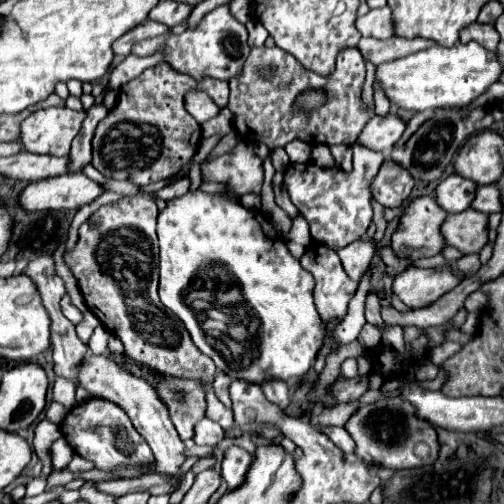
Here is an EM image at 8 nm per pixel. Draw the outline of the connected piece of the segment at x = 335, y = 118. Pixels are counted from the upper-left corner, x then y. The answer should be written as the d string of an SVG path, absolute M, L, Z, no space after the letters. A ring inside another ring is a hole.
M262 46L262 48L252 48L250 56L244 62L244 68L238 76L234 76L232 80L228 80L230 84L230 102L228 102L228 110L234 114L234 128L238 132L238 136L242 140L250 140L250 142L264 142L270 150L278 148L278 146L286 146L292 140L304 140L308 144L346 144L352 146L352 140L356 140L356 132L360 132L360 128L364 128L364 124L374 116L374 108L370 110L362 110L362 84L366 78L366 68L364 68L364 58L360 56L360 52L356 48L344 48L340 52L340 56L336 58L336 68L332 74L318 76L310 70L306 70L302 64L298 64L296 58L292 58L288 52L284 52L282 48L274 46ZM308 88L312 90L322 90L326 92L328 102L318 106L318 108L296 108L296 98L306 92Z

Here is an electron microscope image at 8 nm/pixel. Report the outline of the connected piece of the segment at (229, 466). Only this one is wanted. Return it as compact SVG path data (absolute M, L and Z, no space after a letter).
M230 446L226 450L222 460L222 478L228 482L228 490L236 490L244 484L250 464L252 464L252 456L246 450L238 446Z

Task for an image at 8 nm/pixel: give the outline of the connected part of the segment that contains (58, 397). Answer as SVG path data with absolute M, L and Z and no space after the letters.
M56 376L56 384L54 384L54 400L64 404L68 410L72 406L76 406L76 400L74 400L74 392L76 392L76 386L70 382L70 380L64 380L60 376Z

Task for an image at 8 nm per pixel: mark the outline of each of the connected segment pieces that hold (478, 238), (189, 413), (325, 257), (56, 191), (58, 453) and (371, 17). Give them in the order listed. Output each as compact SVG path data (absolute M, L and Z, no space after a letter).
M472 208L450 214L442 224L442 234L448 246L454 246L464 254L480 252L488 242L488 216Z
M124 364L124 370L146 380L158 392L182 440L194 436L194 426L206 416L206 390L200 380L174 376L156 378L156 372L146 364Z
M312 244L300 264L314 276L314 302L322 316L322 322L330 322L332 318L344 318L348 310L348 302L352 300L358 284L348 278L342 270L342 262L332 248Z
M62 174L40 182L30 182L18 196L24 210L78 210L104 190L84 174Z
M58 438L54 444L52 444L52 470L64 470L70 460L74 456L74 450L68 446L68 442L64 438Z
M376 8L370 10L366 16L356 18L356 28L362 36L372 36L378 40L386 40L394 34L392 20L390 20L390 8Z

